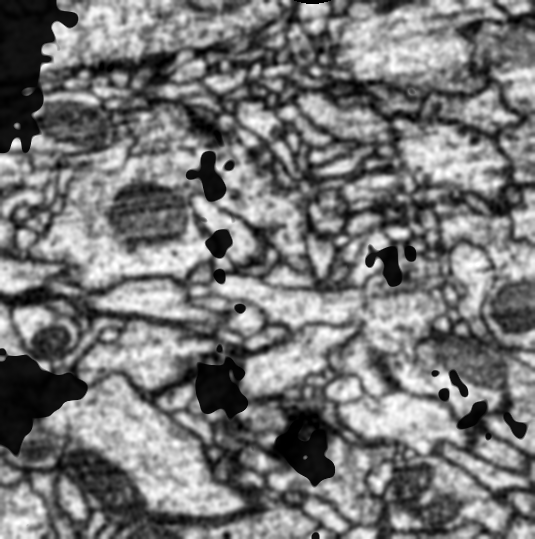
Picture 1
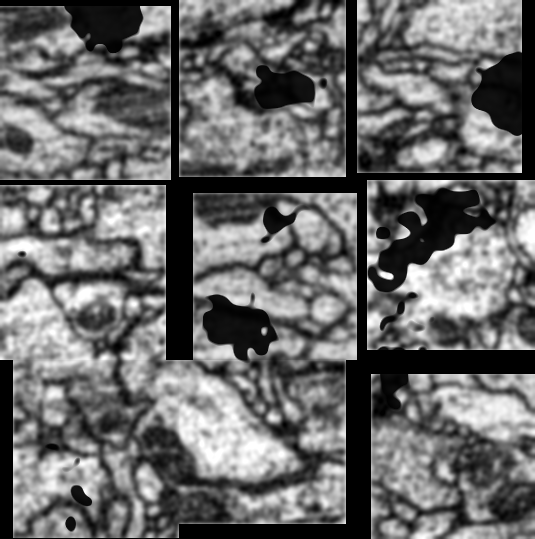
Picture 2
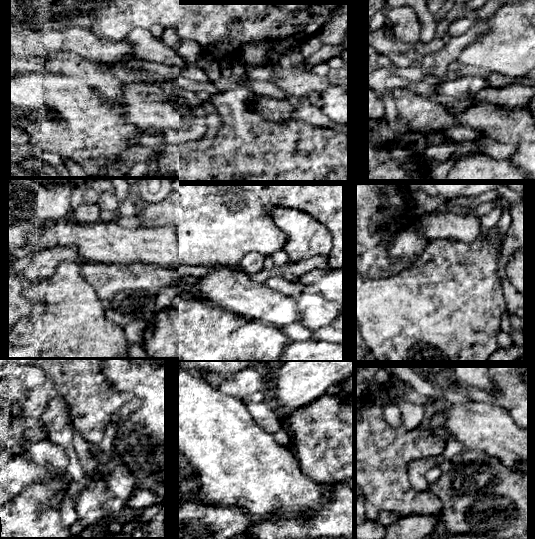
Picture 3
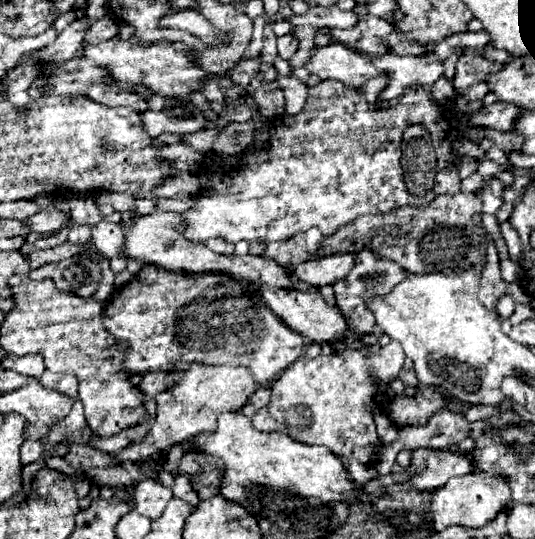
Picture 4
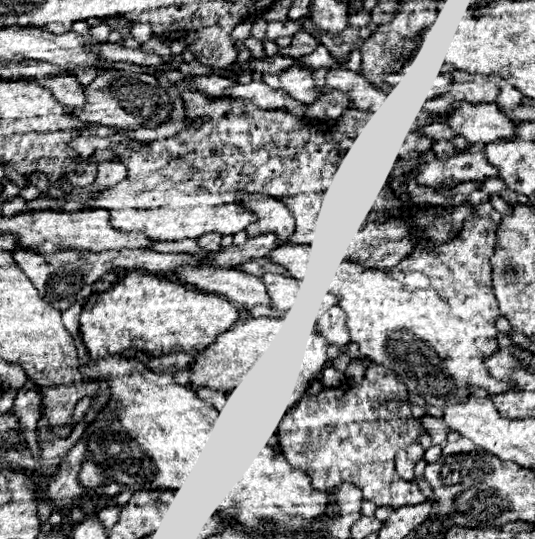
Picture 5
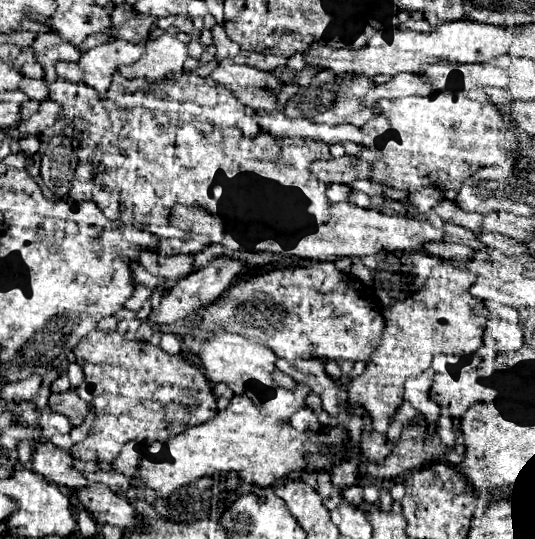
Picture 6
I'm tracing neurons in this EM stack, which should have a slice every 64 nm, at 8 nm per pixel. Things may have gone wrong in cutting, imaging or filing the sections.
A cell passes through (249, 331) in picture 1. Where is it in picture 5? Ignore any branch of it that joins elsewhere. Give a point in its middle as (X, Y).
(288, 293)

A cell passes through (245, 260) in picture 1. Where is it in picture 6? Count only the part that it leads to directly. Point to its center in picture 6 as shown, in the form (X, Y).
(187, 217)

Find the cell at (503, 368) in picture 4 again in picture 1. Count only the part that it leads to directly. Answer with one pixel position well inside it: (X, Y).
(398, 307)

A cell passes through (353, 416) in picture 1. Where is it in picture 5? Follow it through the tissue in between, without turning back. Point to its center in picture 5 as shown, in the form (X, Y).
(523, 441)

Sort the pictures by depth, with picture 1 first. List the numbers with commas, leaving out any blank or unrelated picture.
1, 2, 3, 5, 6, 4

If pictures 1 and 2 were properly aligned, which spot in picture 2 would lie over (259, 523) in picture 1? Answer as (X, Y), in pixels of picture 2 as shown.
(303, 483)

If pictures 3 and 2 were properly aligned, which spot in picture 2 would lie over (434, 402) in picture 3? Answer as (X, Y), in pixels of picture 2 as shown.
(453, 393)

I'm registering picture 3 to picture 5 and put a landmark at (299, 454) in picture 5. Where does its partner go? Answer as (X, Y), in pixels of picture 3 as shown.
(310, 452)

